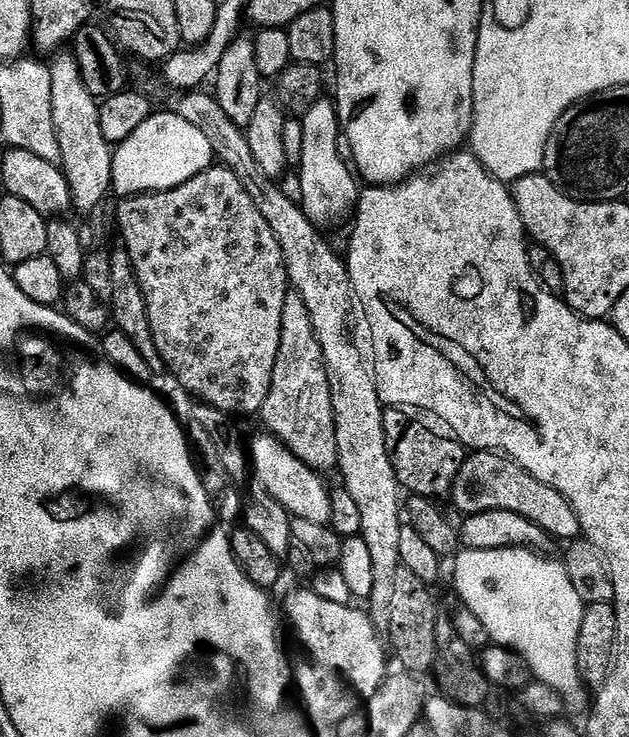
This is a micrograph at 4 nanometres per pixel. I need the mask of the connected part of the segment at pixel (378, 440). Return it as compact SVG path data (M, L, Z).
M268 188L262 196L262 207L266 222L279 236L284 264L288 268L288 278L293 289L300 291L304 298L307 315L310 317L312 329L320 341L324 351L324 363L328 365L328 381L332 386L332 405L336 414L336 452L338 455L338 472L344 475L343 485L348 487L358 498L358 506L362 510L362 535L370 550L374 562L374 588L371 603L384 605L394 596L394 584L397 582L397 571L402 567L399 552L399 540L402 538L402 485L392 464L392 453L384 429L385 403L380 398L376 381L376 351L374 350L374 330L364 305L356 294L356 288L348 273L347 263L324 241L325 233L316 228L304 215L303 207L295 203L288 204L288 196L276 188Z

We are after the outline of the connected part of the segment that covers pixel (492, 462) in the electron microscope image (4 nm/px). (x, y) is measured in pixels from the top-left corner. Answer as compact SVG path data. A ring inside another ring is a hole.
M476 450L465 459L450 493L450 500L463 514L488 511L491 508L506 508L516 511L533 523L540 525L557 541L571 542L581 535L580 519L572 503L557 488L531 476L523 465L496 450Z

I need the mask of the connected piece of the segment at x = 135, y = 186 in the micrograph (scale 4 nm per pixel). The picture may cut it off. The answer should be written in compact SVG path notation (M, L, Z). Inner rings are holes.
M179 111L160 112L148 116L112 154L112 187L127 198L142 192L165 192L182 186L199 172L213 167L212 143L195 120L187 120Z

